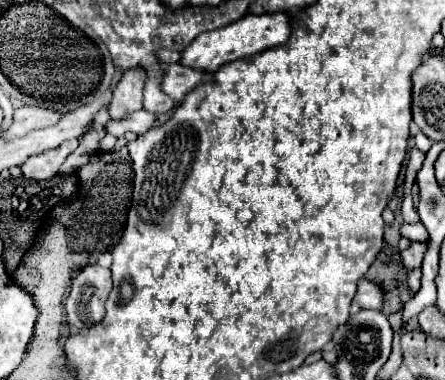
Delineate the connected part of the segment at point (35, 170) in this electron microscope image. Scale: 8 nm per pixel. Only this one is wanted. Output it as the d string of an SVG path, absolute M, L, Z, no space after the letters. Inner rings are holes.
M78 139L72 141L64 141L60 147L32 155L24 165L22 165L22 173L30 179L50 179L52 175L58 173L60 165L64 163L64 159L78 147Z

